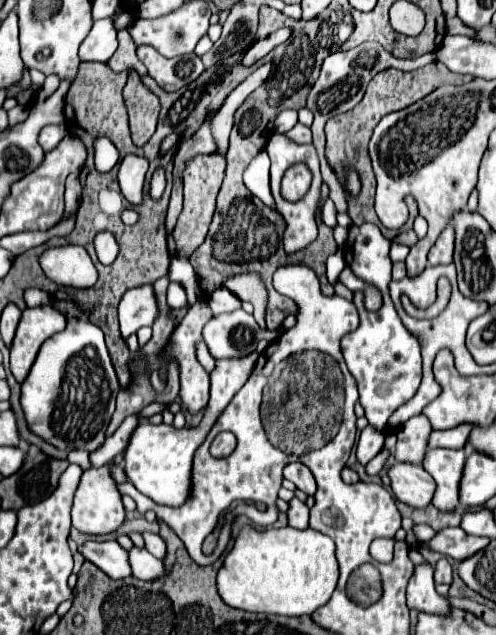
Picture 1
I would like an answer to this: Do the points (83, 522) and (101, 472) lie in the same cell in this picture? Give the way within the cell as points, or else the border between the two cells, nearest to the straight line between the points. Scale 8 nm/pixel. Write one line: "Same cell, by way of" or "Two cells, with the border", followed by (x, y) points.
Same cell, by way of (93, 521)

